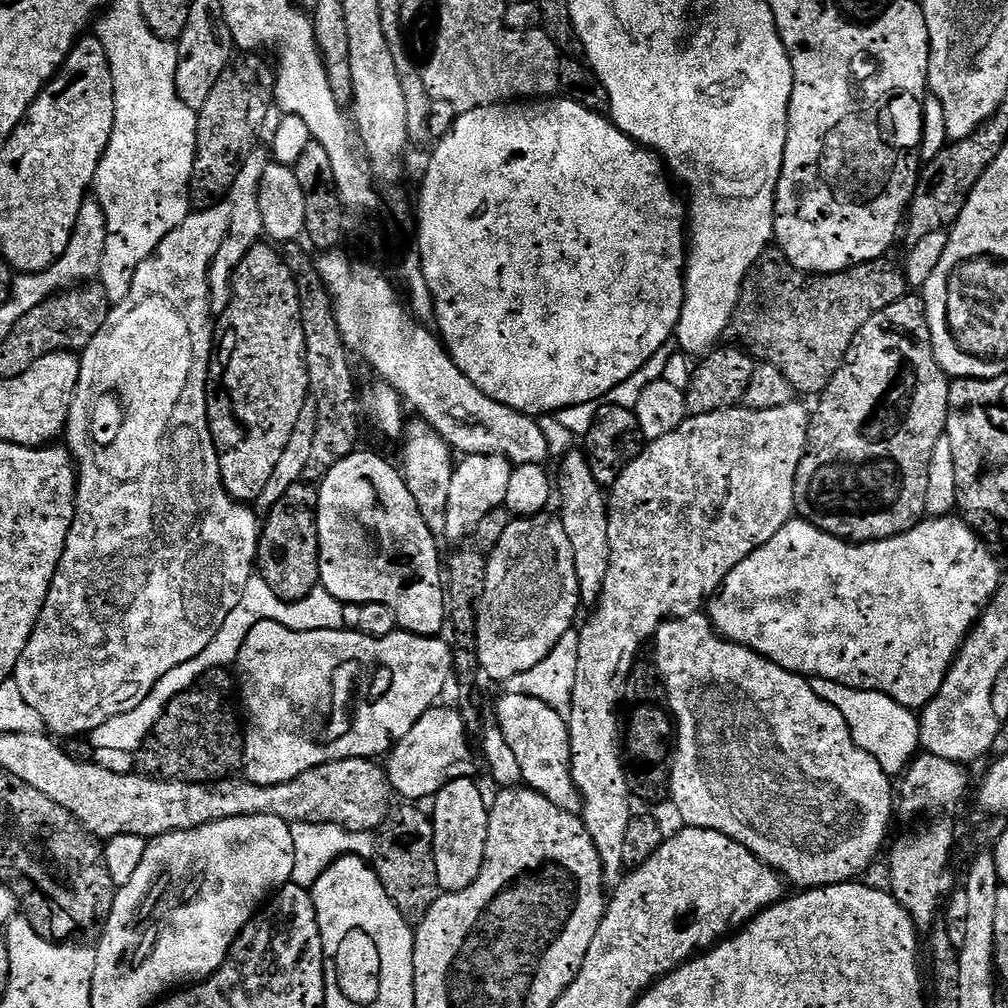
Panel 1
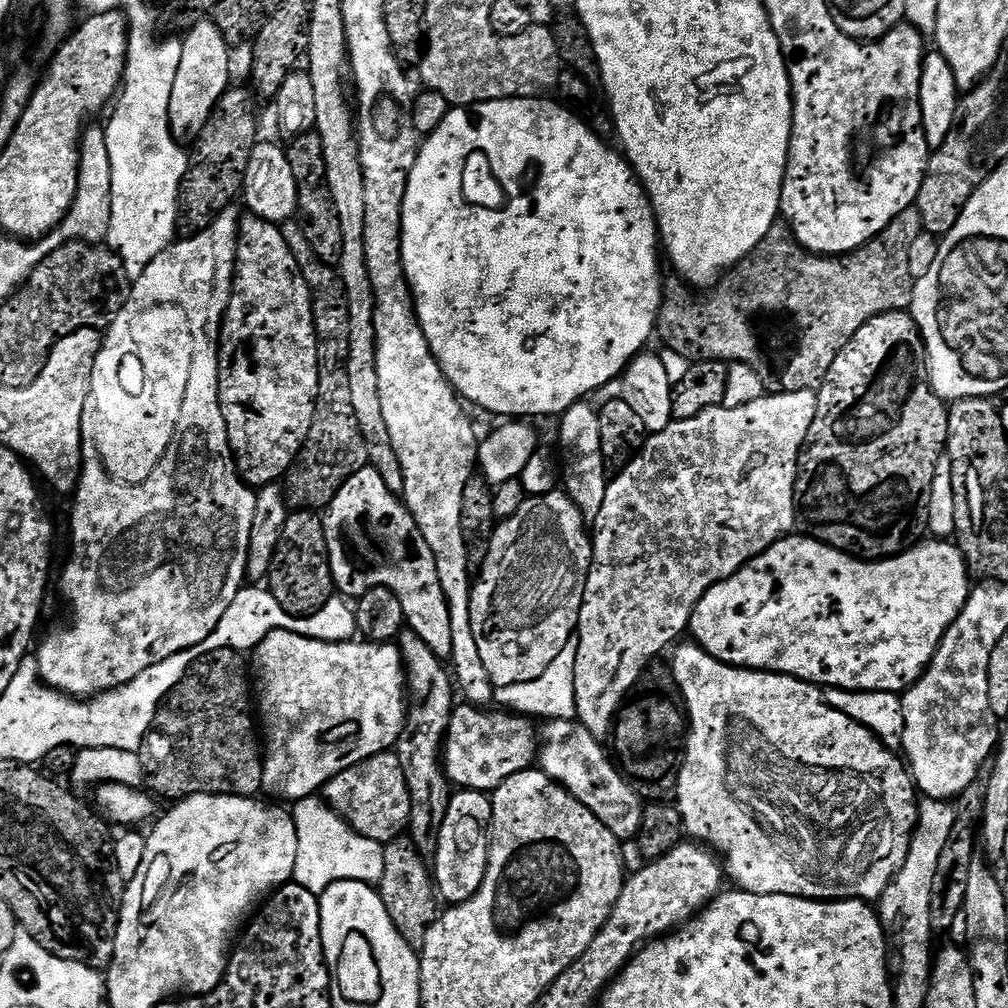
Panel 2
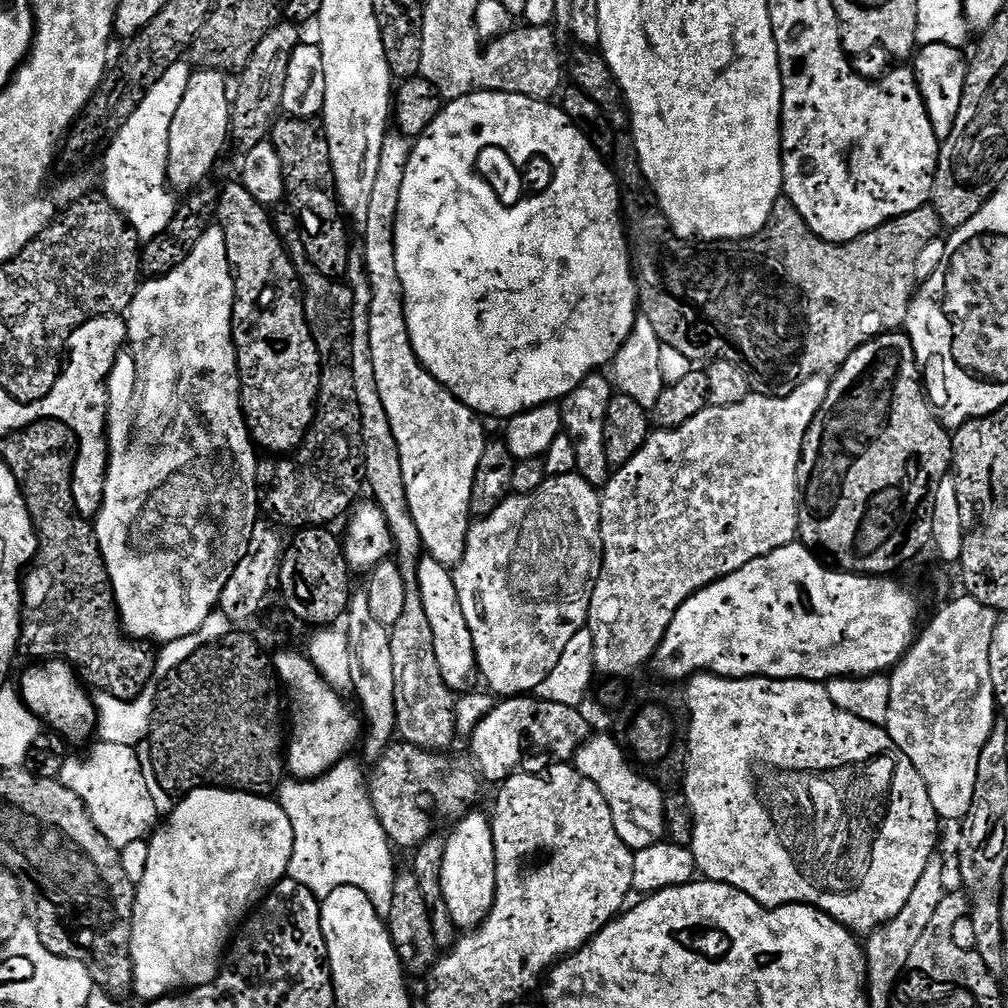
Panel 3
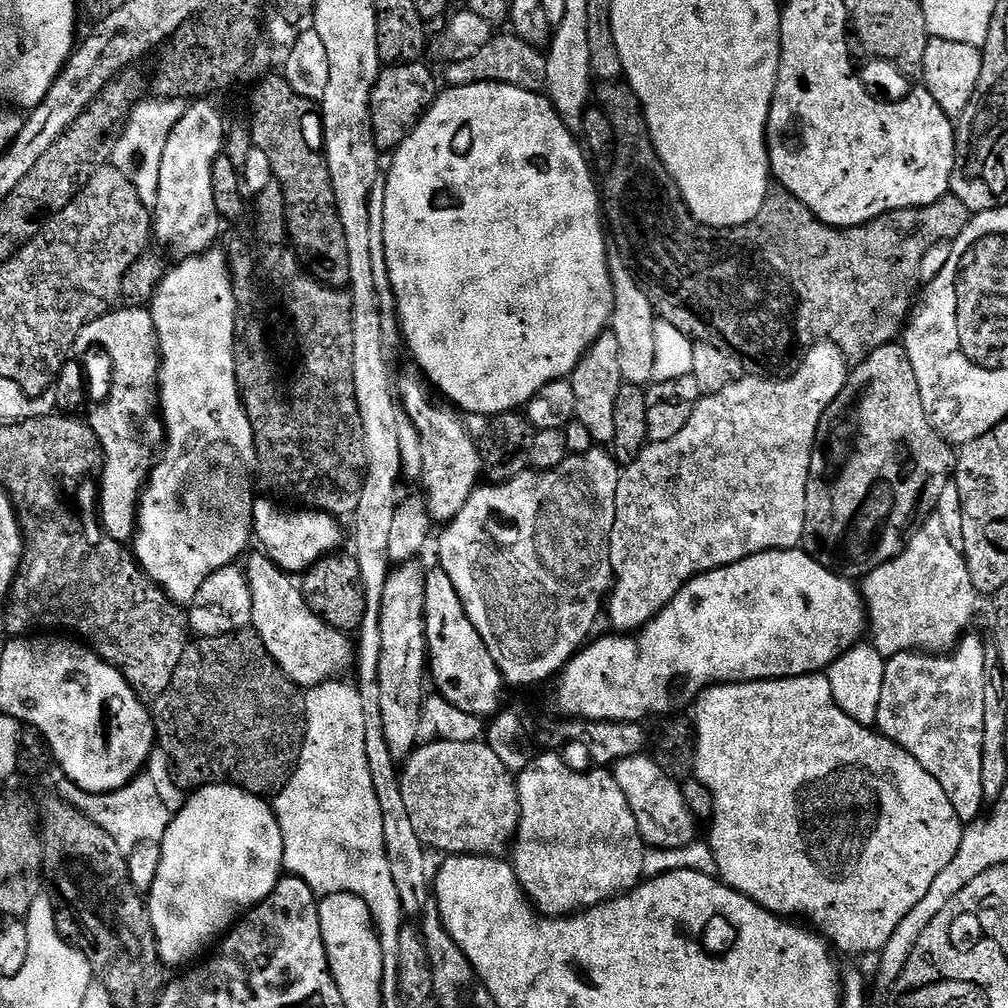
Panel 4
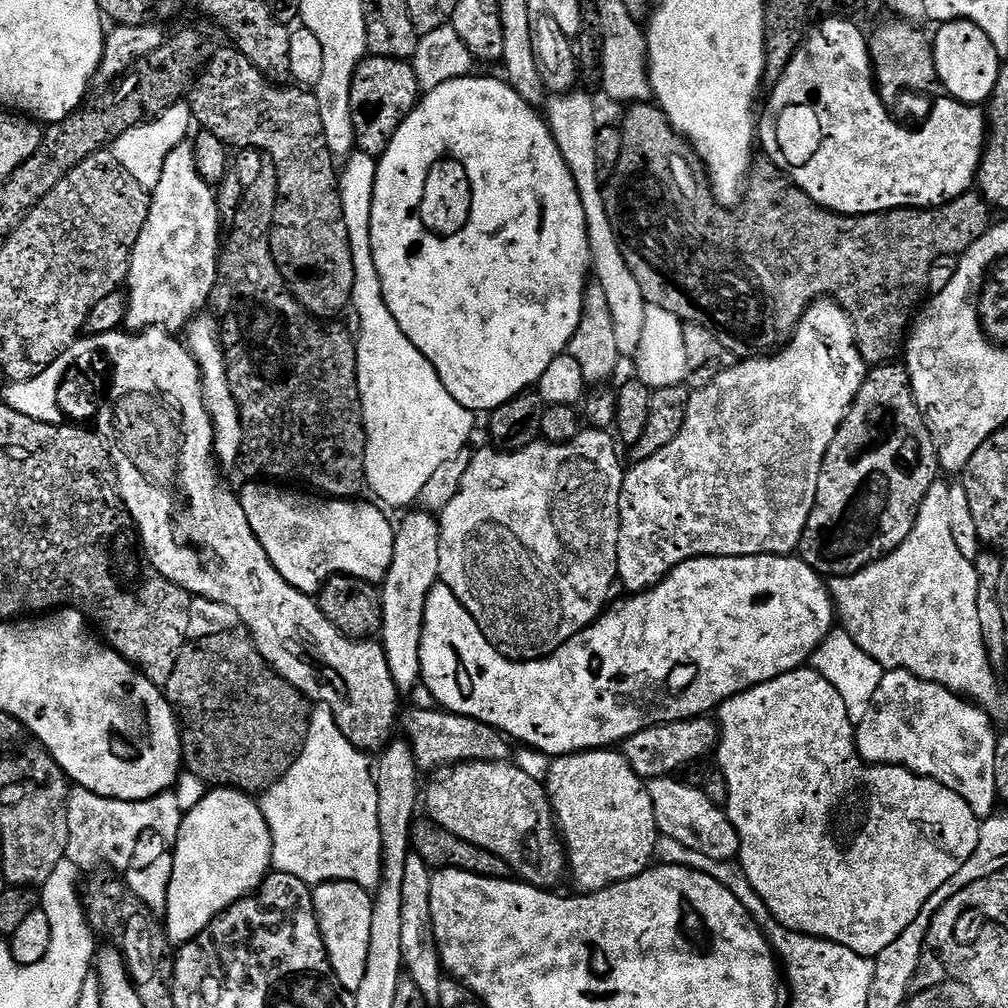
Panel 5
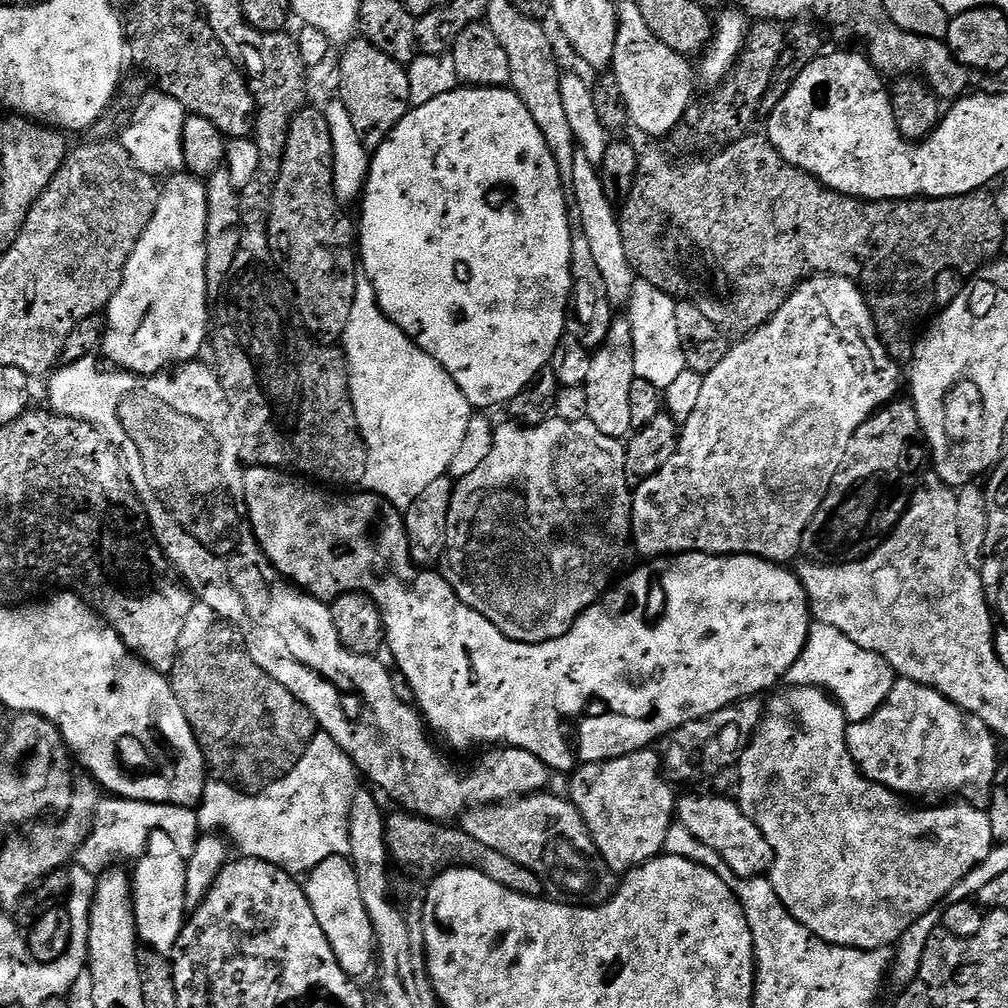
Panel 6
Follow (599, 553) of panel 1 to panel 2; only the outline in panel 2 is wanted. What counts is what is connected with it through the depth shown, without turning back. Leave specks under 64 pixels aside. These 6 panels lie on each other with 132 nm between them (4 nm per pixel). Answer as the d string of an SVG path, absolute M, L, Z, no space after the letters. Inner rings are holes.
M581 402L570 406L564 415L559 417L560 424L560 456L564 459L564 476L562 472L562 488L579 506L585 521L595 522L602 510L602 502L606 502L606 490L610 483L609 473L604 470L602 458L602 422L595 404Z

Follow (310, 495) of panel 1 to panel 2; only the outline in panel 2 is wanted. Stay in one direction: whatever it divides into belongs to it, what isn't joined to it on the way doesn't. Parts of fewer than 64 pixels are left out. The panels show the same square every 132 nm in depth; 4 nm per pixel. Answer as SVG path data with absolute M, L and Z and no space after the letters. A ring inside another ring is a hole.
M296 510L289 515L286 526L280 531L278 550L274 554L274 562L268 571L266 584L274 598L281 604L282 610L288 612L291 617L310 616L313 612L317 612L325 602L333 599L332 563L328 560L324 522L315 511Z

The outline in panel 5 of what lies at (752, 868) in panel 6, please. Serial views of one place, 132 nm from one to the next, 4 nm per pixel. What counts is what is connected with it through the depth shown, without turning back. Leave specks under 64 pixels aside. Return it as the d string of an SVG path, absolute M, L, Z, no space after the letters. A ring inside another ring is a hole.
M661 778L648 784L648 793L650 802L654 802L654 818L660 836L674 838L682 842L682 846L690 850L698 850L698 854L706 854L706 858L732 862L739 857L740 839L730 822L727 811L723 807L712 804L703 787L691 788L688 784L679 784L676 778Z

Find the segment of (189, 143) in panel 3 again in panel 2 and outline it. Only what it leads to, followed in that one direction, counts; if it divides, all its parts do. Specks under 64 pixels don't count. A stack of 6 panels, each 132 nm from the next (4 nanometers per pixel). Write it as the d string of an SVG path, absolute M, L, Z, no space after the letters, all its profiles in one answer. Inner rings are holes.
M201 18L197 20L193 28L187 29L186 35L182 40L182 62L178 66L178 74L174 78L174 90L170 90L170 110L168 111L168 121L172 127L172 135L177 140L184 142L186 138L195 138L199 136L200 131L206 126L214 106L222 98L222 94L228 91L230 81L228 75L232 72L232 60L228 57L230 45L224 39L215 19Z

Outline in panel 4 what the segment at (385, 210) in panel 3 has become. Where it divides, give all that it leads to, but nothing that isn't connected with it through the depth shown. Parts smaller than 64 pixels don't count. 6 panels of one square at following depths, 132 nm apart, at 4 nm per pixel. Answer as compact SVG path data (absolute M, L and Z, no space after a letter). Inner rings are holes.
M412 376L406 377L401 384L399 381L398 400L402 405L403 415L404 412L408 415L405 416L407 423L416 427L420 444L424 448L422 481L424 480L425 486L428 487L428 514L433 521L451 522L460 515L470 494L481 483L480 450L473 433L468 430L467 423L451 407L439 408L428 397L429 389L421 384Z

